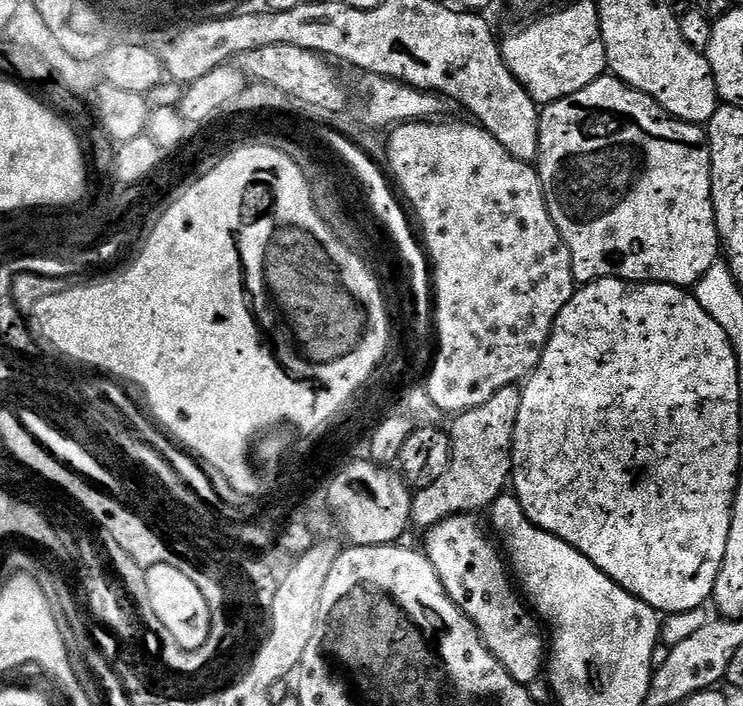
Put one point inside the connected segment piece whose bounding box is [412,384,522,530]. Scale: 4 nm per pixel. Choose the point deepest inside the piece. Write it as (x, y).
(481, 466)

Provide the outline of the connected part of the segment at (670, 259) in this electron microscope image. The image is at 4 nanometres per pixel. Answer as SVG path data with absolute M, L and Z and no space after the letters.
M611 74L599 76L597 80L590 82L590 86L586 86L582 90L578 90L578 94L570 94L566 98L555 100L553 104L543 105L538 119L540 122L540 154L538 157L538 171L540 173L540 181L542 182L542 190L544 191L544 197L546 198L546 206L548 207L550 218L554 222L554 226L558 226L558 234L562 234L562 238L570 250L572 269L574 270L574 278L576 279L577 285L583 286L585 284L593 284L596 280L606 280L611 278L613 280L626 280L638 284L673 284L676 288L688 290L696 285L702 276L721 259L722 245L720 242L720 235L718 234L718 226L716 225L714 202L712 201L712 148L708 145L707 131L705 131L701 125L688 124L685 120L676 120L654 98L650 98L644 92L639 92L636 88L628 87L628 85L622 83L619 78Z

